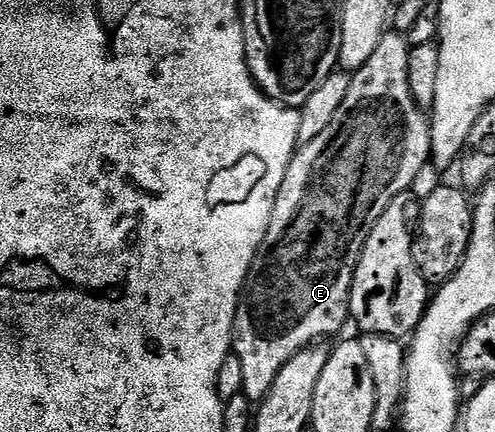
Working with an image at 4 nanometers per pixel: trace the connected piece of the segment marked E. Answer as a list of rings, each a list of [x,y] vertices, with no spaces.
[[[386,33],[383,41],[379,41],[375,53],[371,53],[367,65],[363,65],[358,71],[352,72],[351,89],[347,93],[343,105],[339,105],[339,113],[335,113],[331,125],[327,125],[327,129],[323,129],[323,133],[319,133],[319,137],[315,137],[315,141],[301,143],[293,160],[289,162],[289,168],[285,171],[283,185],[279,189],[275,201],[275,209],[267,216],[269,228],[263,237],[261,246],[257,248],[257,260],[254,261],[252,269],[249,270],[249,278],[245,280],[245,289],[241,292],[241,302],[237,305],[237,316],[233,322],[231,351],[232,354],[239,357],[239,365],[243,368],[243,393],[254,405],[260,404],[261,400],[267,397],[271,385],[275,385],[275,377],[279,377],[279,369],[283,369],[283,365],[287,365],[287,361],[291,361],[291,357],[295,357],[295,353],[299,353],[304,347],[312,347],[318,341],[324,340],[321,339],[324,335],[338,334],[337,336],[340,336],[342,334],[340,331],[344,329],[345,322],[348,324],[351,319],[349,294],[353,284],[353,274],[357,268],[357,262],[361,259],[363,245],[367,241],[373,220],[383,217],[387,205],[391,205],[391,201],[395,197],[406,194],[412,188],[409,186],[416,181],[417,174],[424,169],[425,163],[427,167],[430,162],[431,129],[429,125],[431,119],[413,100],[411,85],[409,84],[410,50],[411,44],[404,34]]]

